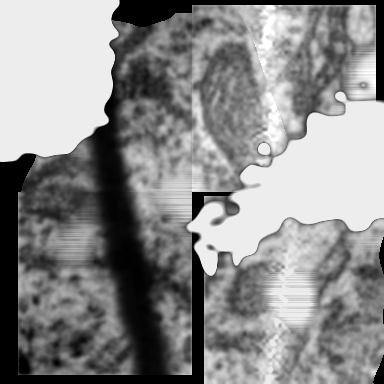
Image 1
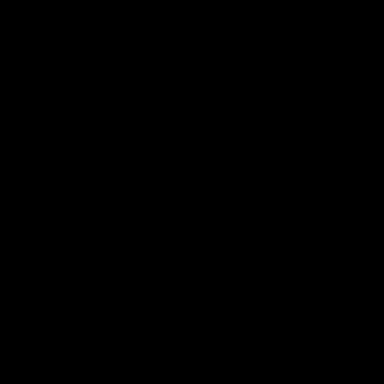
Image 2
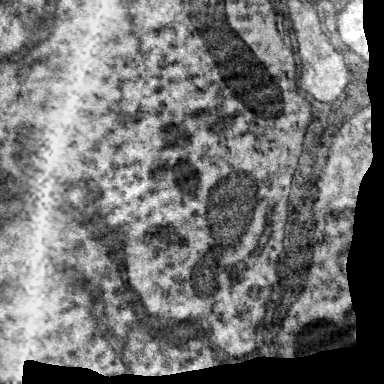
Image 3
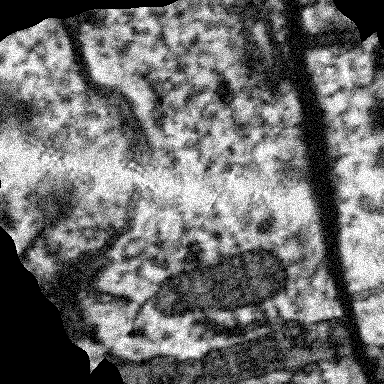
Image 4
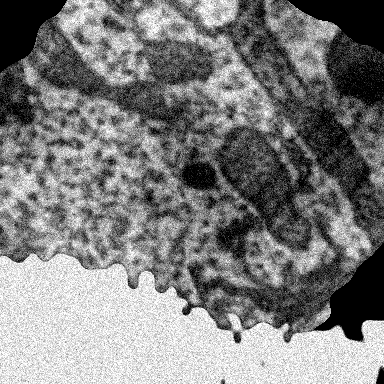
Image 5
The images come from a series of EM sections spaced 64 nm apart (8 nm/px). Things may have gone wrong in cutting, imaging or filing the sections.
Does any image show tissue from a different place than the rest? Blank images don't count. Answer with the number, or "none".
none

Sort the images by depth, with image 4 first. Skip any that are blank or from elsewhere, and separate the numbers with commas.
4, 5, 3, 1

